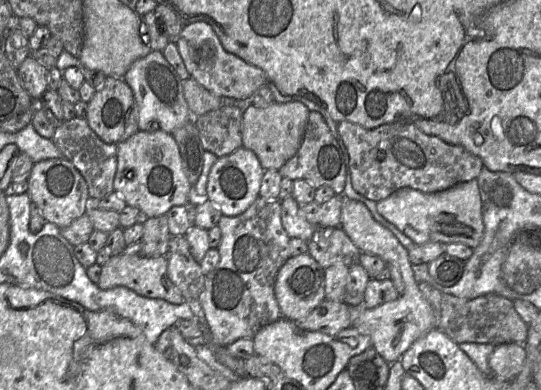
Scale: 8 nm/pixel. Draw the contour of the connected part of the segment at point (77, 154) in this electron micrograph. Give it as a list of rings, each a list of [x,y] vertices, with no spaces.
[[[74,117],[63,120],[51,139],[54,145],[84,177],[91,201],[104,198],[114,191],[114,178],[117,169],[117,144],[106,143],[90,128],[86,118]]]

